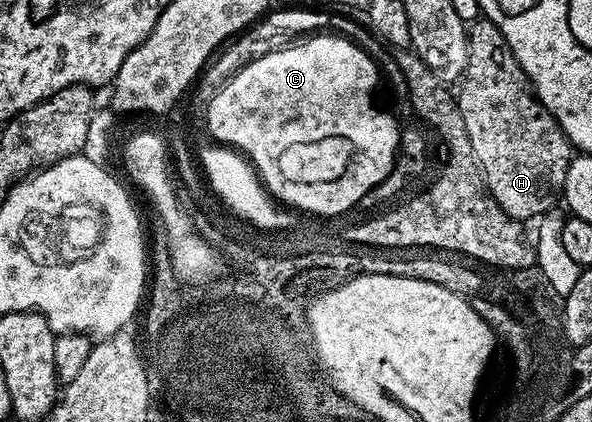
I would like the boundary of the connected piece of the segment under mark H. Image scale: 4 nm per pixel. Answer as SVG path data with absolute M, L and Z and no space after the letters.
M479 17L468 27L468 61L462 70L462 77L456 88L456 100L463 114L468 140L472 143L472 153L477 159L481 176L485 179L489 195L516 220L537 220L545 216L554 202L559 202L563 194L568 165L572 158L572 148L568 137L560 129L556 117L534 94L520 61L512 53L508 41L500 29L485 17Z

